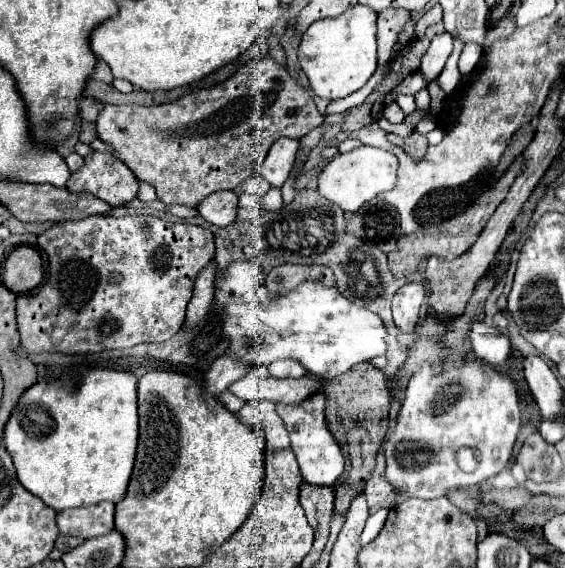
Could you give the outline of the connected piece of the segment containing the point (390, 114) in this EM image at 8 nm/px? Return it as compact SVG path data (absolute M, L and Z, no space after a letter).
M389 104L389 106L385 108L383 116L385 116L385 118L391 122L391 124L399 124L399 122L403 122L403 118L405 118L403 110L401 110L397 104Z

